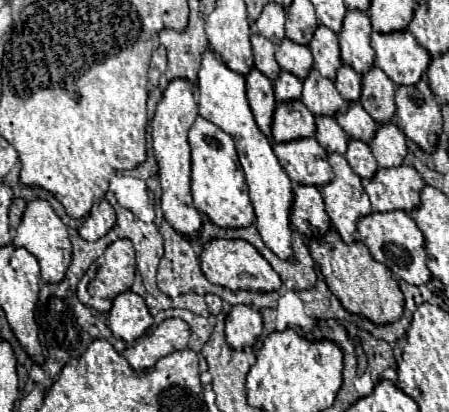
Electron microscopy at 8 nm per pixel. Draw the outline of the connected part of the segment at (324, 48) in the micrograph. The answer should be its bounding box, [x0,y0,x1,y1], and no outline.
[309,25,341,79]

